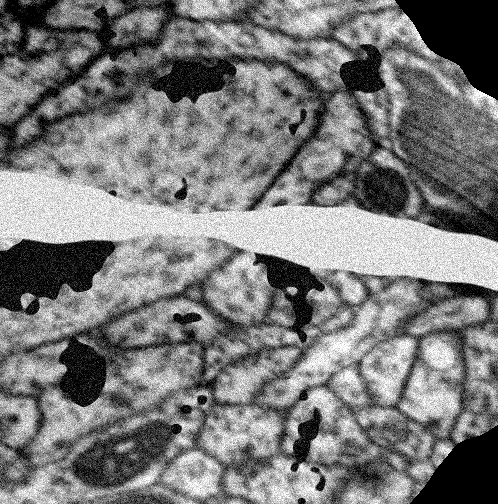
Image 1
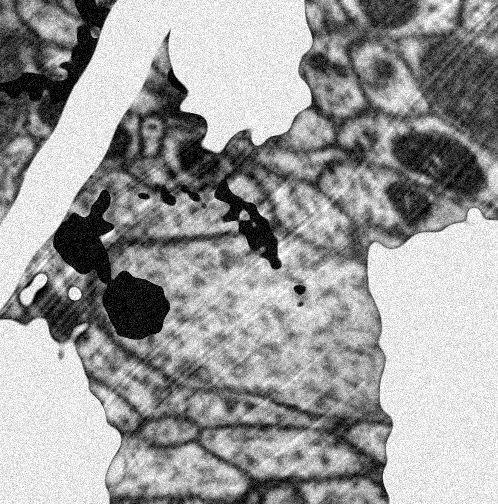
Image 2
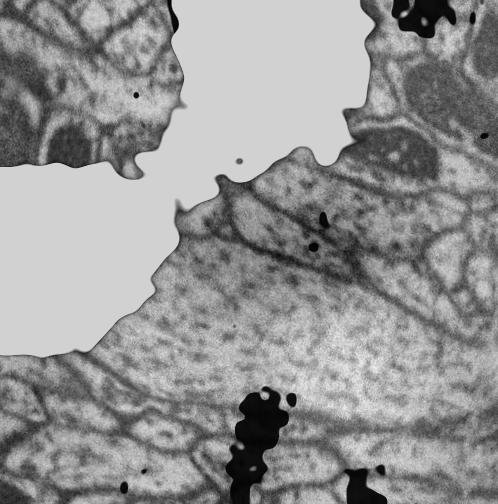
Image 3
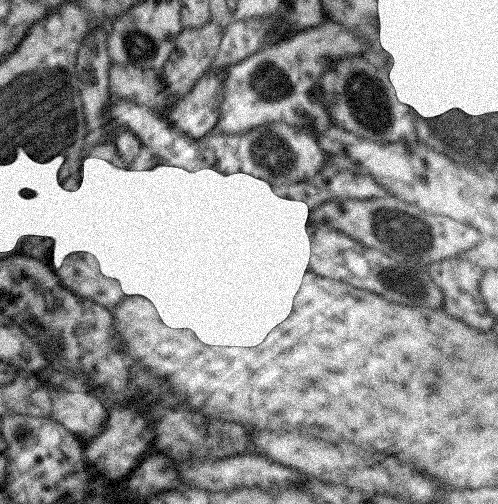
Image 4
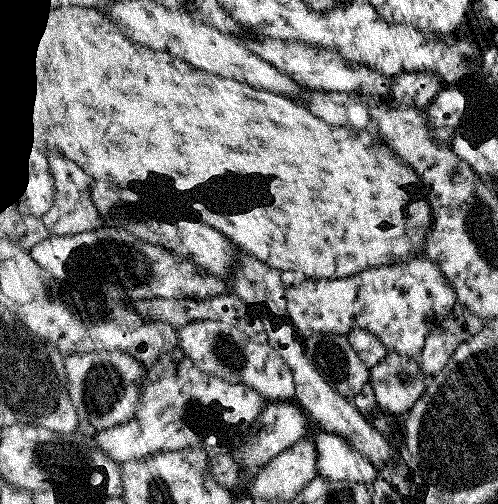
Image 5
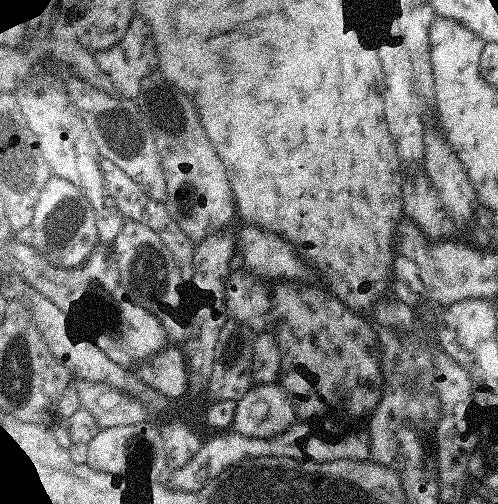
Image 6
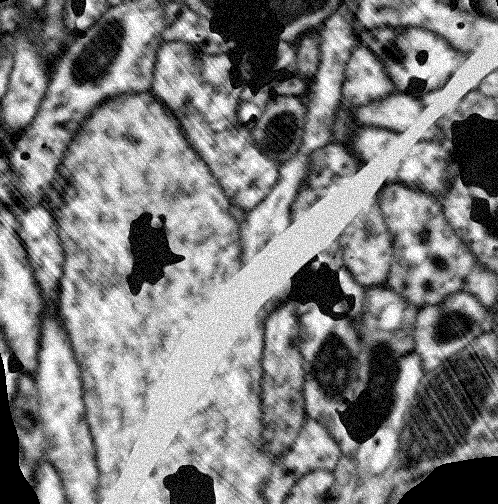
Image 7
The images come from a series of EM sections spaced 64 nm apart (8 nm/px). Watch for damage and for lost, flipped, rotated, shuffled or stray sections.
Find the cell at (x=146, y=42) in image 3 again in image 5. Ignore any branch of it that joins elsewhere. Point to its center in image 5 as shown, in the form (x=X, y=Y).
(x=335, y=458)

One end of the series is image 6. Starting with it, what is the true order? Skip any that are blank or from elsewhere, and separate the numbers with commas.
6, 4, 5, 7, 2, 1, 3

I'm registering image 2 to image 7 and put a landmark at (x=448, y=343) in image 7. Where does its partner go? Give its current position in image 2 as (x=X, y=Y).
(x=403, y=81)

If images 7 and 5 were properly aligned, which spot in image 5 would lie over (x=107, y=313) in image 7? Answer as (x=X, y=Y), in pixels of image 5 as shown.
(x=251, y=120)

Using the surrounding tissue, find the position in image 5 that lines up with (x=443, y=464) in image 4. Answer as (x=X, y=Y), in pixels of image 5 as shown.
(x=118, y=39)

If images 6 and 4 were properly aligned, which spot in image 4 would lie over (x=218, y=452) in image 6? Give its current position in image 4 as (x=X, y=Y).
(x=97, y=115)

